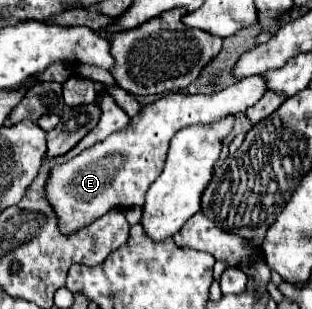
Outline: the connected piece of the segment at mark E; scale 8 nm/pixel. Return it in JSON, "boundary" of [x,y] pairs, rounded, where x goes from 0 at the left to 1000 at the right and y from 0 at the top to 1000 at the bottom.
{"boundary":[[[817,239],[676,311],[580,298],[516,304],[497,330],[458,343],[458,356],[420,382],[420,401],[407,414],[356,434],[343,453],[170,544],[163,583],[151,595],[151,641],[163,660],[176,660],[202,751],[234,751],[240,738],[260,738],[266,725],[330,699],[356,673],[401,680],[420,667],[452,667],[471,608],[522,550],[542,460],[574,421],[625,401],[689,401],[715,375],[785,362],[849,298],[856,259]]]}

